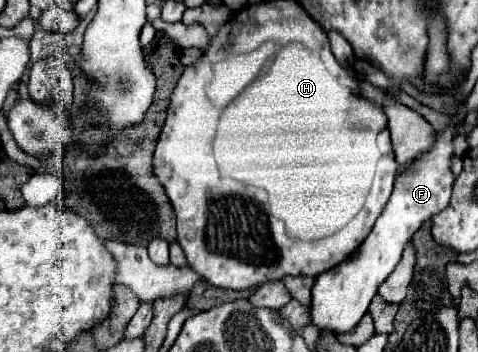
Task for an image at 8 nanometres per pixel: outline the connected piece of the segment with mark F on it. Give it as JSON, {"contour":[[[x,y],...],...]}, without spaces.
{"contour":[[[448,125],[444,131],[436,131],[436,143],[428,151],[420,153],[414,161],[402,167],[400,175],[396,177],[392,197],[382,215],[378,217],[372,233],[364,239],[364,243],[346,261],[316,277],[310,307],[312,323],[316,327],[330,329],[334,333],[352,331],[352,327],[356,327],[356,323],[368,311],[368,305],[372,297],[378,293],[378,287],[398,265],[404,245],[430,217],[448,207],[454,183],[450,161],[454,155],[452,141],[456,133],[456,125]]]}

